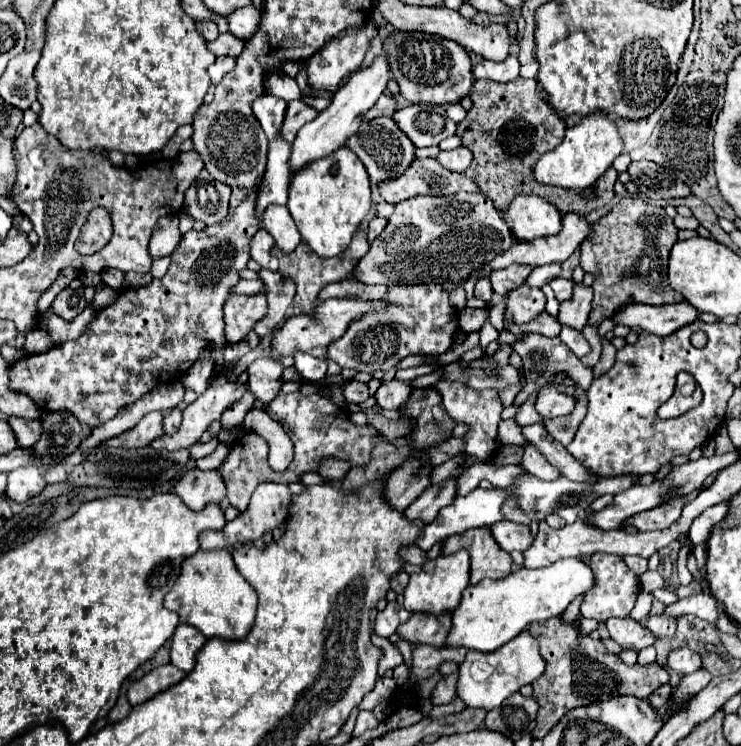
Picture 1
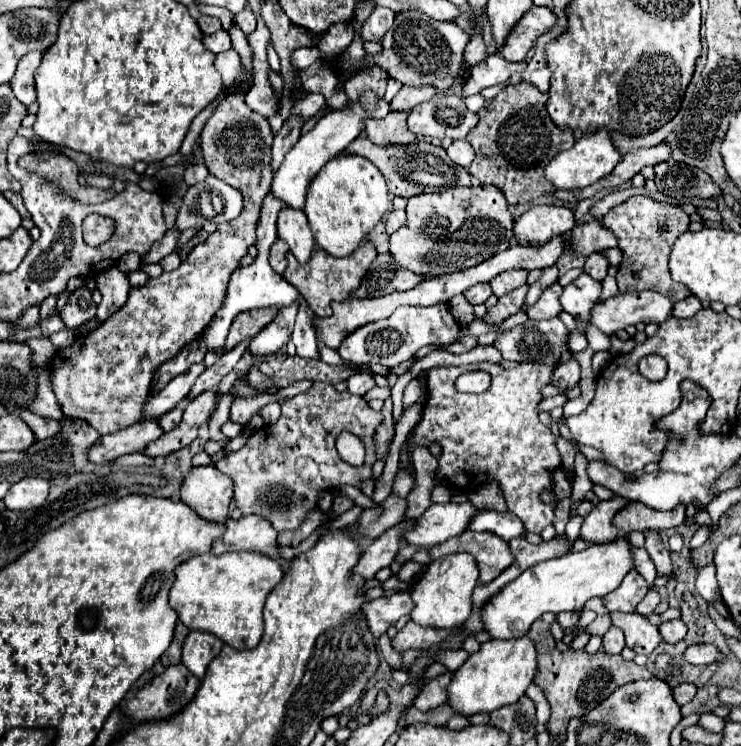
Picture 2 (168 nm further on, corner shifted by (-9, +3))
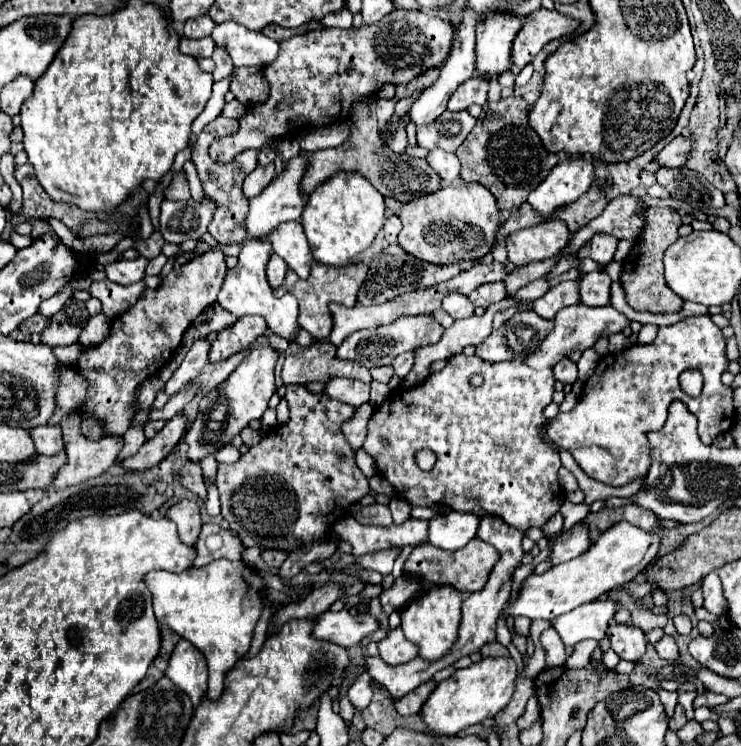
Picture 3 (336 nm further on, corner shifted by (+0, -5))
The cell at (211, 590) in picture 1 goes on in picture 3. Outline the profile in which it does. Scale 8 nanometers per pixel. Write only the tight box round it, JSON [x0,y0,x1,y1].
[146,560,266,698]

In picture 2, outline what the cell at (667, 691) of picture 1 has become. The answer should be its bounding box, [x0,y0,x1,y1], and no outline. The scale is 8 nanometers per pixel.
[673,682,697,706]

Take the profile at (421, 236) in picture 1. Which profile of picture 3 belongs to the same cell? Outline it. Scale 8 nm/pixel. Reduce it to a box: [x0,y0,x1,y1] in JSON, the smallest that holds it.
[398,182,500,266]

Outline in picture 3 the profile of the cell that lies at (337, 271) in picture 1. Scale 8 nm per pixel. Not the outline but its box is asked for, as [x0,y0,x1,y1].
[274,262,368,340]

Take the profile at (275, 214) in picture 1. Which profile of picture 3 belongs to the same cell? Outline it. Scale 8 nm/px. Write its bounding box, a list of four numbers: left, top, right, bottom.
[268,222,314,280]

